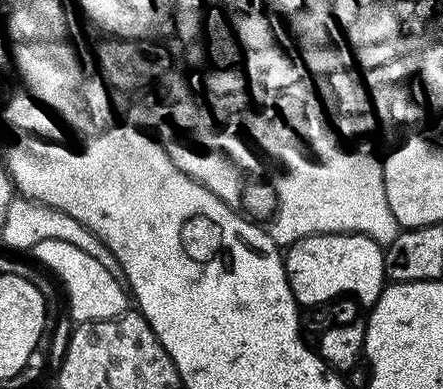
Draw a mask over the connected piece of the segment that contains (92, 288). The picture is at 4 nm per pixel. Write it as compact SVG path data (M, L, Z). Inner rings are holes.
M40 240L40 244L34 246L32 254L66 285L66 298L70 301L70 314L74 317L75 323L108 320L127 313L128 294L123 283L114 274L108 272L104 264L92 260L88 252L80 252L76 244L64 244L64 240Z

